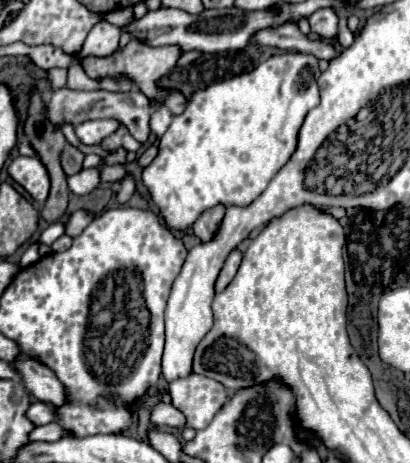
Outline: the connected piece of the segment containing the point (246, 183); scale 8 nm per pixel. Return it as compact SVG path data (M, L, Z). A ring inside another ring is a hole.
M288 52L272 56L252 72L216 82L192 96L184 114L174 116L170 128L160 138L160 152L150 166L144 168L142 180L148 186L152 200L158 204L170 228L188 228L202 210L216 204L248 206L256 200L274 174L290 160L296 150L298 128L308 110L320 102L316 80L320 78L318 58L312 54Z

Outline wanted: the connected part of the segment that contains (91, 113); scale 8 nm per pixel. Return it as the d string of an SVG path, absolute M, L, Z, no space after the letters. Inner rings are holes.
M60 88L52 94L48 102L48 118L60 126L62 122L80 124L90 118L116 118L120 124L128 128L128 132L144 144L150 138L150 100L140 94L138 88L132 88L130 92L108 92L108 90L92 90L92 92L80 92L70 88Z

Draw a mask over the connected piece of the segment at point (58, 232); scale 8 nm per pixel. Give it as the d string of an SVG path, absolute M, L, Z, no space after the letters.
M54 222L54 224L50 224L50 226L42 232L40 244L52 244L52 242L58 240L62 234L66 234L66 226L64 226L62 222Z

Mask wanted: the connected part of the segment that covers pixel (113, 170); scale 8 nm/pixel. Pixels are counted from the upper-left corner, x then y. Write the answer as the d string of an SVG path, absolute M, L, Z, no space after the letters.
M102 166L102 182L120 182L126 176L124 166Z

